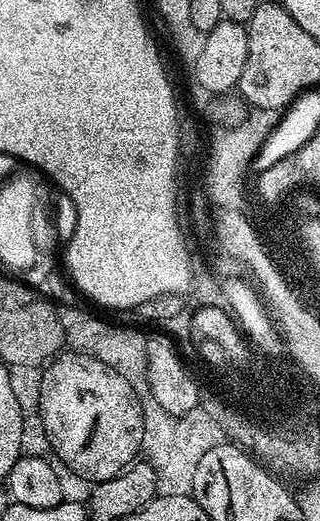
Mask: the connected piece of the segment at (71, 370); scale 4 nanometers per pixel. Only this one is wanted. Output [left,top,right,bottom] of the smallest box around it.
[39,353,141,485]

